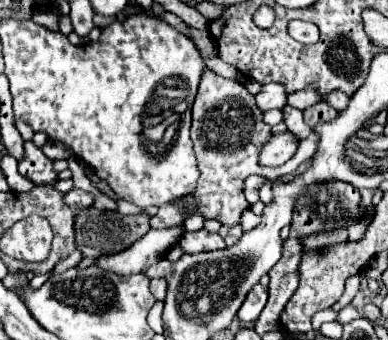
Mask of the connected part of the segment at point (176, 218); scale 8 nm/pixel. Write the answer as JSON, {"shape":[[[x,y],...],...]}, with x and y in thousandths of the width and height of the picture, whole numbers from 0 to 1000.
{"shape":[[[433,597],[433,603],[418,603],[407,615],[407,626],[387,644],[387,668],[412,674],[412,668],[438,668],[438,662],[464,662],[469,650],[474,650],[474,638],[469,638],[469,626],[459,626],[459,603]]]}

